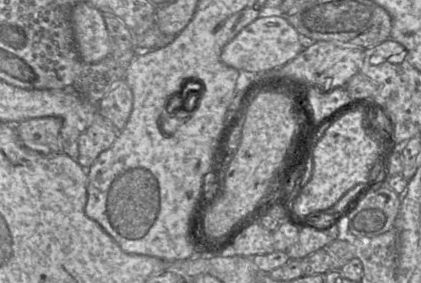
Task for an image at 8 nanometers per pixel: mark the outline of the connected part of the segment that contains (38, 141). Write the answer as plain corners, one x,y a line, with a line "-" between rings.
57,117
31,118
16,124
21,142
29,149
44,155
60,152
62,120

